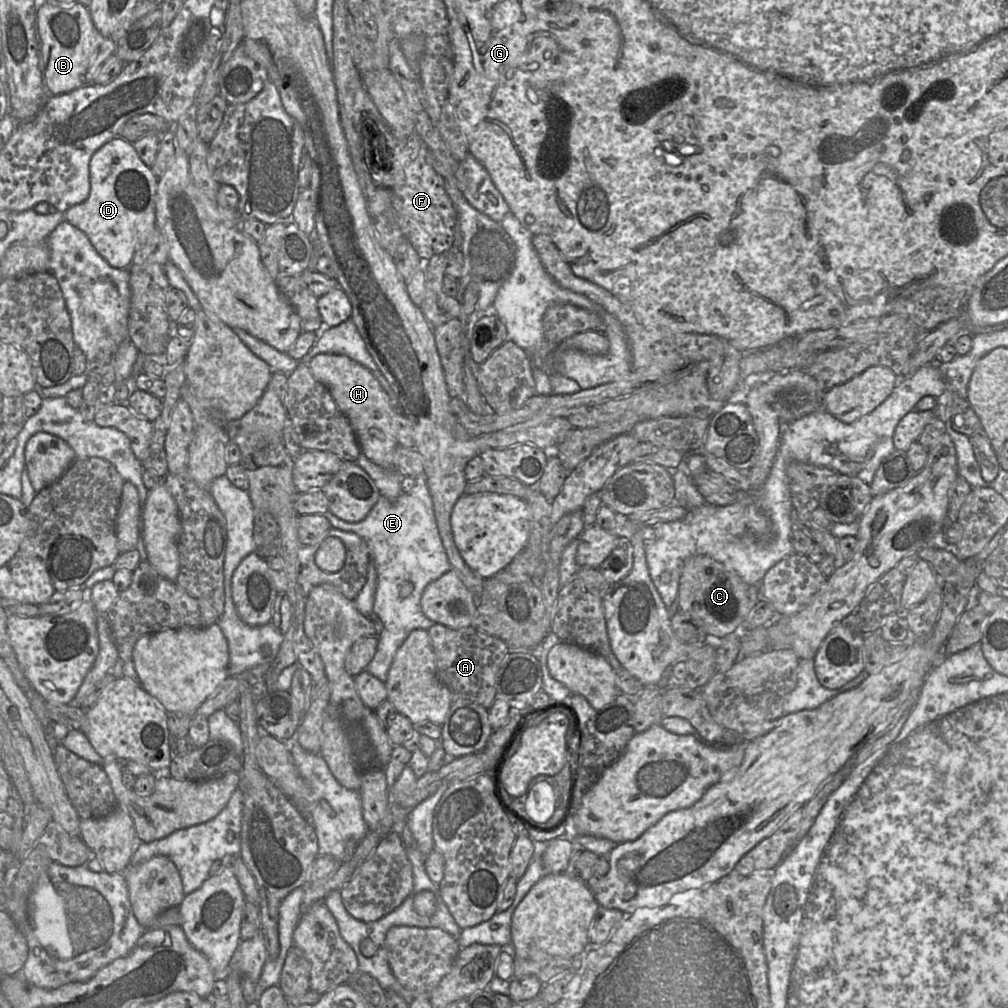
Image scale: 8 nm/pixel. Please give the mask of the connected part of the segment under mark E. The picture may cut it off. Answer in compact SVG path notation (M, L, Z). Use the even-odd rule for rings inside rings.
M425 473L415 478L415 485L409 492L401 493L395 500L379 495L373 508L359 522L346 522L330 511L323 515L332 528L359 535L367 543L370 561L373 560L375 564L377 585L373 611L381 619L384 628L378 637L375 655L365 671L384 683L397 650L410 632L415 629L428 631L436 624L423 614L421 596L429 583L451 569L438 531ZM407 581L414 584L414 590L408 597L401 598L400 586Z

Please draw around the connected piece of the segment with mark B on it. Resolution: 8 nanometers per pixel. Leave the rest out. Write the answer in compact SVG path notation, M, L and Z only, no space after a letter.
M44 2L38 6L36 16L42 75L48 90L54 95L60 95L92 84L102 64L114 54L116 43L96 29L88 8L78 2L67 7Z

